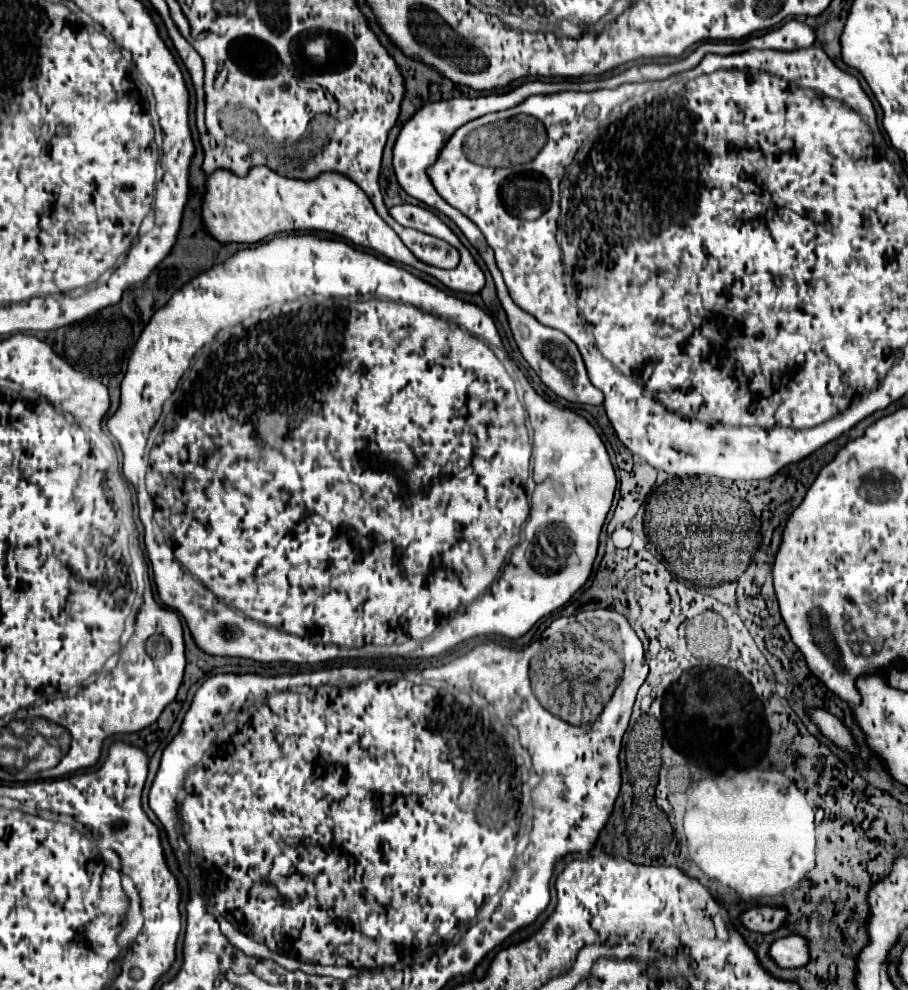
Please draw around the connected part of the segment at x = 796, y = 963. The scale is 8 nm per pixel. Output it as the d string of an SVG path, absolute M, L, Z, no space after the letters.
M798 934L780 938L770 946L770 954L782 968L800 968L808 964L808 940Z

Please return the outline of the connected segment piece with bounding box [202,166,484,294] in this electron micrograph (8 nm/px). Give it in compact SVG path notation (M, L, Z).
M256 166L248 172L248 176L238 178L232 172L226 170L216 170L208 182L206 182L206 196L204 196L204 206L202 206L202 218L206 230L220 242L260 242L268 236L280 234L280 232L294 232L294 230L316 230L316 232L330 232L338 234L356 246L362 248L372 248L378 254L384 254L386 258L392 258L396 262L408 264L420 272L426 272L440 280L446 288L454 292L468 292L476 294L484 288L484 272L472 258L470 250L458 240L458 236L428 208L414 206L414 204L400 204L392 208L392 218L406 226L420 230L424 234L432 234L436 238L444 238L448 244L456 246L460 252L460 264L454 270L442 270L442 268L432 268L424 264L422 260L416 260L404 244L400 244L400 238L396 236L390 226L380 220L376 214L372 202L360 190L352 180L348 180L342 174L336 172L326 172L320 174L316 180L292 180L286 176L280 176L272 172L266 166Z

